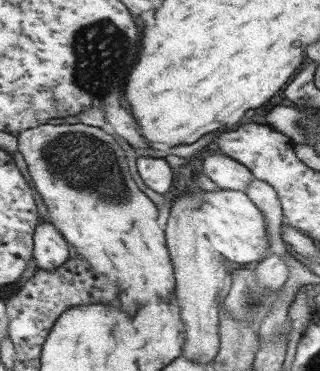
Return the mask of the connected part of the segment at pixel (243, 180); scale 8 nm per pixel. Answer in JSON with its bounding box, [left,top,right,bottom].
[201,154,256,192]

